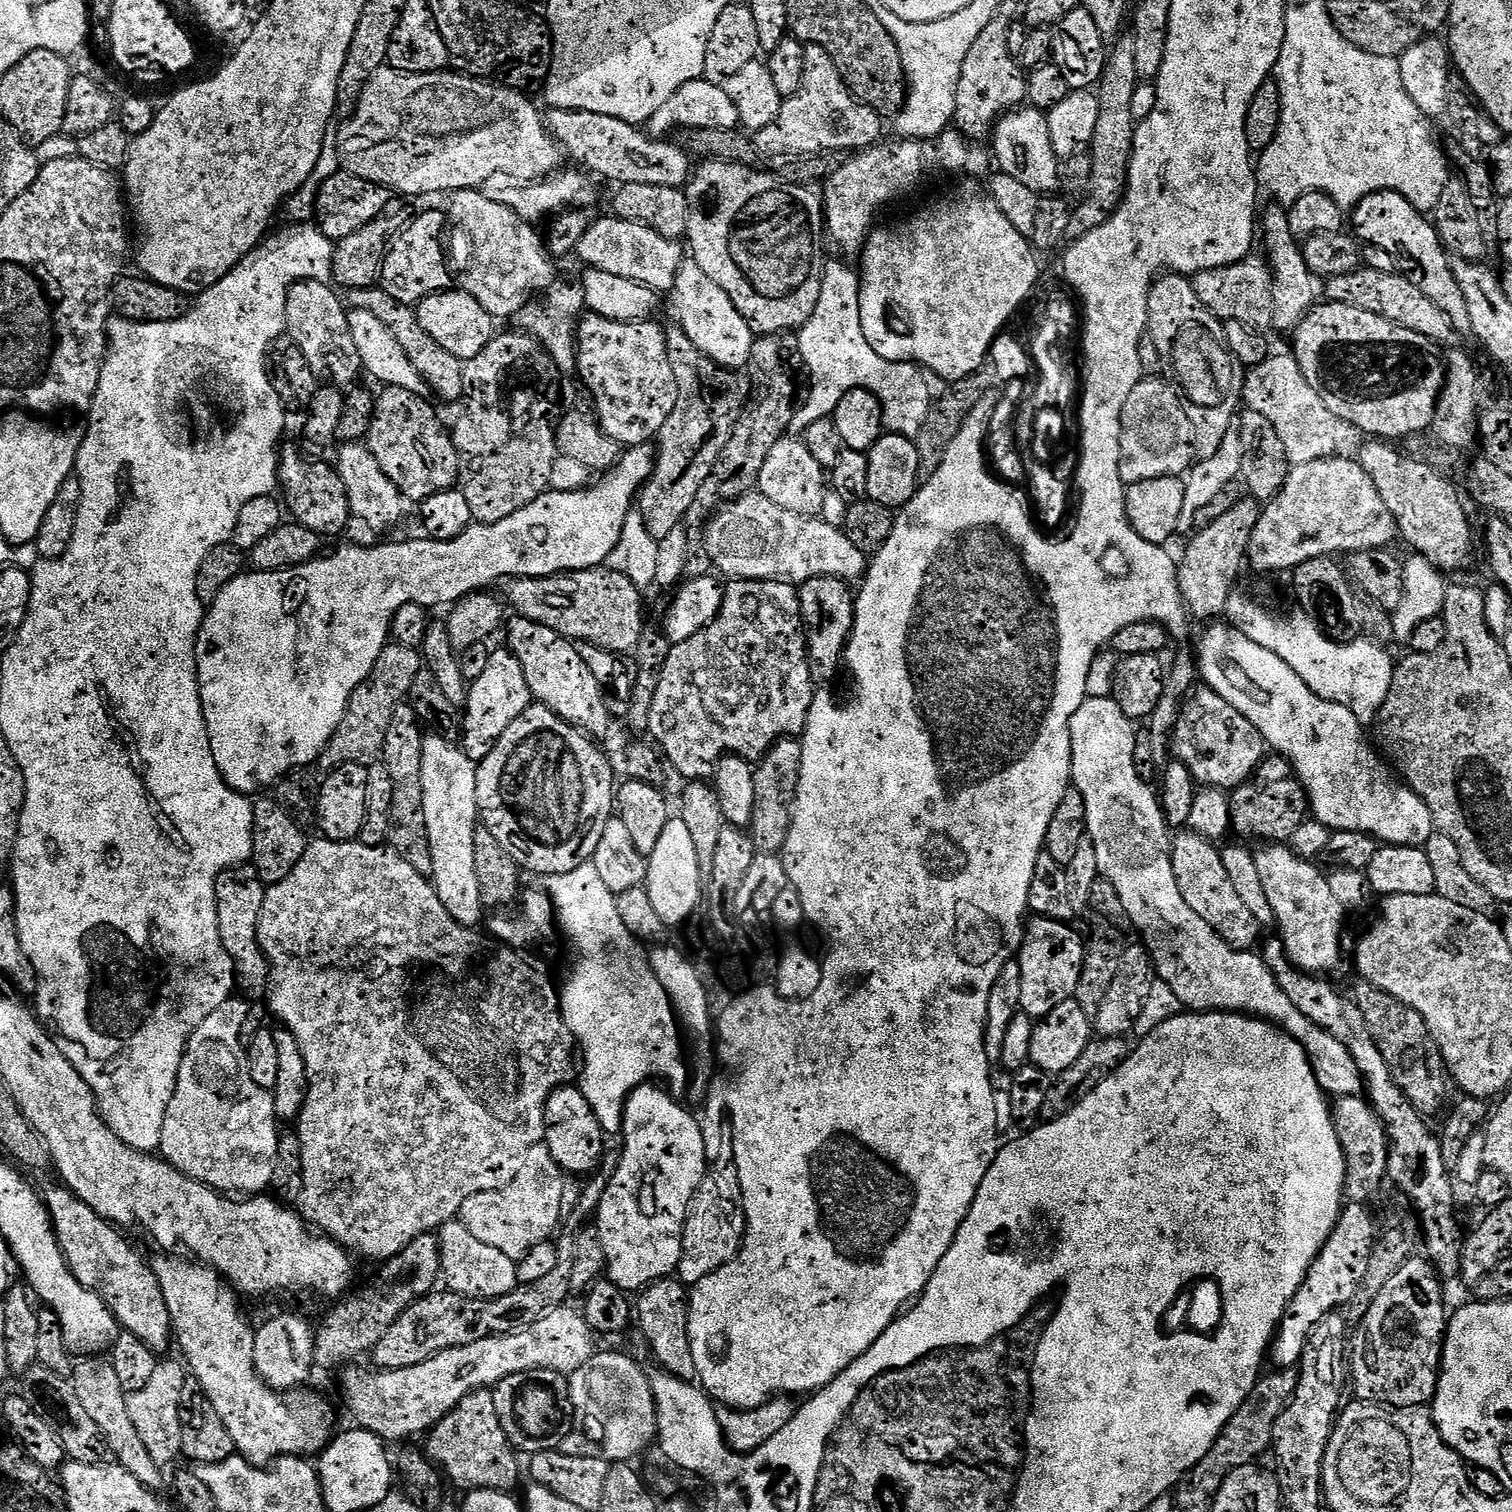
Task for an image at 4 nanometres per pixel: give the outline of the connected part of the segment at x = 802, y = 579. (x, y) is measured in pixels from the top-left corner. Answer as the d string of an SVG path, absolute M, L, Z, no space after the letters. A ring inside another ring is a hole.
M756 490L740 500L725 504L707 521L703 531L713 569L717 573L725 572L732 580L777 580L783 584L799 586L819 576L837 576L840 580L856 582L870 567L869 557L862 550L858 550L854 542L850 542L843 527L835 528L815 516L791 513L781 506L776 506L770 498Z

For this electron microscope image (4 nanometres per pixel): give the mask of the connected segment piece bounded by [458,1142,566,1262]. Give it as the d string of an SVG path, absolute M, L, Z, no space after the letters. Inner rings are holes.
M541 1142L526 1154L522 1170L518 1170L518 1178L510 1186L466 1198L458 1219L478 1242L486 1242L486 1246L494 1246L494 1250L502 1250L502 1254L519 1262L530 1249L549 1239L552 1231L557 1231L556 1223L562 1220L559 1211L565 1179L566 1173L554 1162L554 1154Z

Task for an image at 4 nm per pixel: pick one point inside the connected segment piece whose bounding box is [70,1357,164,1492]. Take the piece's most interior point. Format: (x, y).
(93, 1379)

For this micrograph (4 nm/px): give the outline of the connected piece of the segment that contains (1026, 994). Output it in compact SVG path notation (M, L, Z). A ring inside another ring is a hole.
M1036 916L1027 921L1024 940L1020 944L1018 959L1022 970L1022 998L1020 1011L1039 1022L1062 1002L1073 999L1078 990L1078 978L1082 978L1085 937L1072 929L1071 923Z

